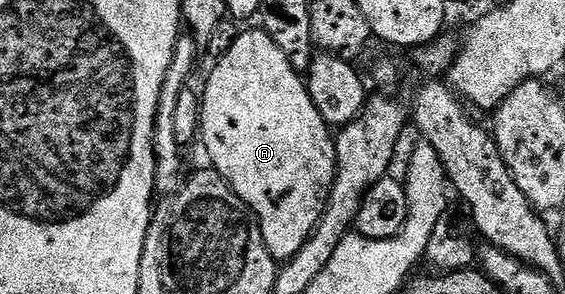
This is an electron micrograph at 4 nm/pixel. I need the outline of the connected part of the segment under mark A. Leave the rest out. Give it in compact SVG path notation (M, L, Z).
M254 26L251 32L239 31L236 42L232 42L232 50L217 57L215 64L218 65L211 70L206 89L200 92L200 144L206 147L214 163L211 164L213 171L229 182L234 193L254 213L272 258L275 262L285 262L308 242L330 197L336 174L335 137L331 125L320 118L320 110L316 110L312 102L305 79L261 27Z

